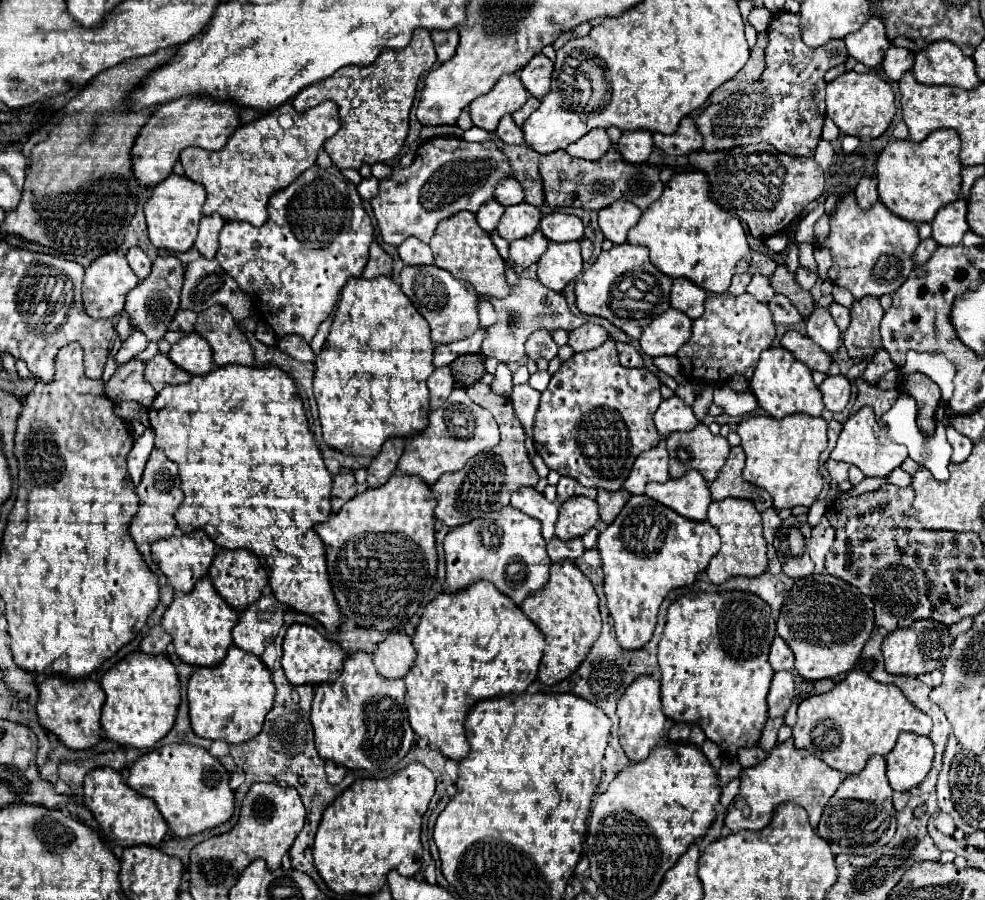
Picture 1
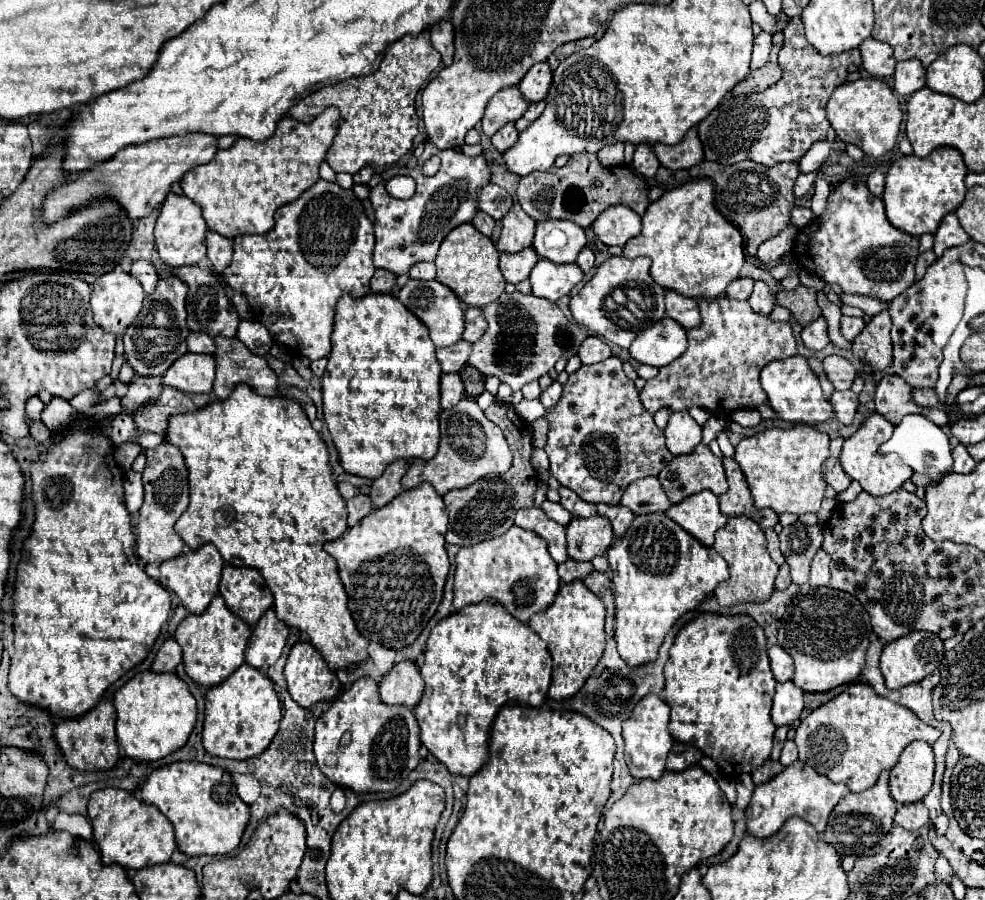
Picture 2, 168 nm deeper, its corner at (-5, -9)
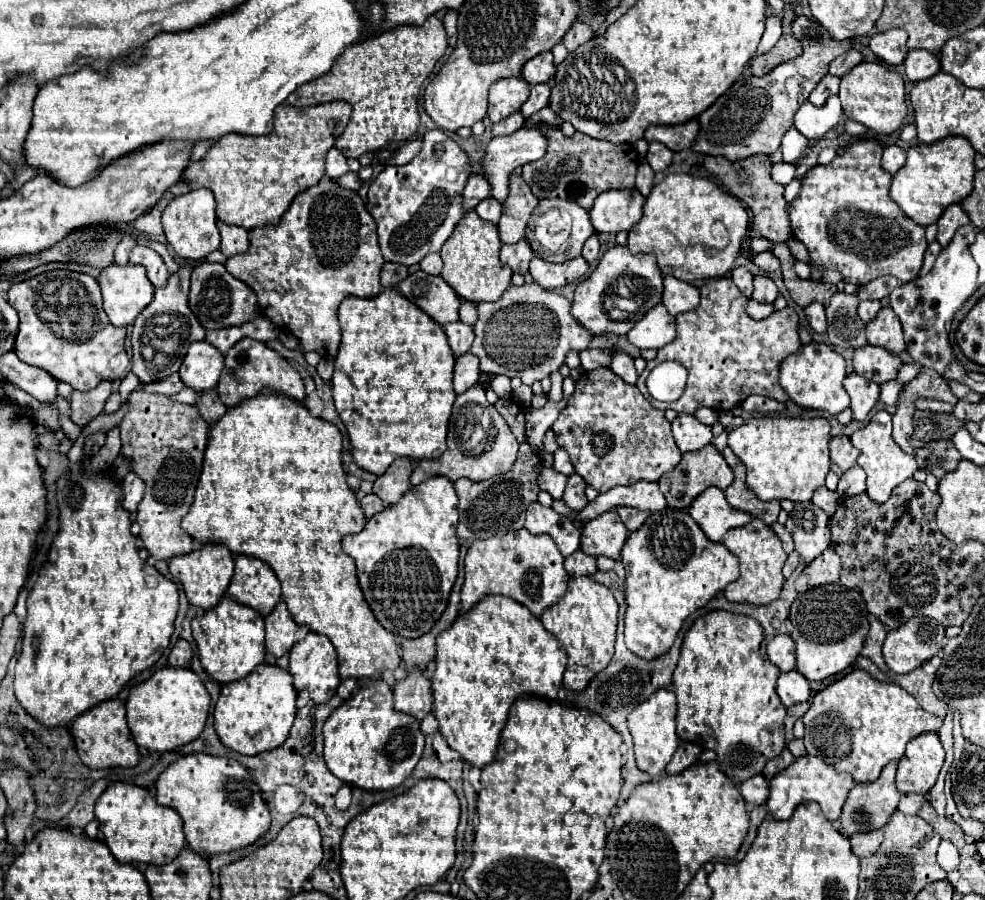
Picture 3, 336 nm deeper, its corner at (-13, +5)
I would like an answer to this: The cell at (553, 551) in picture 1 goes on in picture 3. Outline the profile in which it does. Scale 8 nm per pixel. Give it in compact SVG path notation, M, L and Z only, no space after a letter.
M577 550L565 558L565 570L569 576L593 576L597 572L597 558L591 558L583 554L583 550Z

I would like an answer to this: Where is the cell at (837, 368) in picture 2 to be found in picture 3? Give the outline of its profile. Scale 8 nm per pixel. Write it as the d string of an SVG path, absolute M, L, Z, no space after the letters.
M867 344L863 348L857 348L853 354L853 372L877 384L893 380L899 366L901 366L901 358L883 350L881 346Z

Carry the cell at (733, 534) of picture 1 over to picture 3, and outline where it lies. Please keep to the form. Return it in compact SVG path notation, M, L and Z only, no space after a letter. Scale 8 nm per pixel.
M753 518L747 526L731 528L725 534L723 544L739 558L739 564L741 564L739 578L735 582L731 582L723 592L725 598L729 602L749 602L749 604L769 604L771 600L775 600L785 582L781 568L787 560L787 554L781 548L777 534L763 520Z

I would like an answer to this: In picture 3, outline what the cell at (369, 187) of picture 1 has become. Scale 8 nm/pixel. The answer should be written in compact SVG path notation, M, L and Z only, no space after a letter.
M347 172L343 176L335 180L343 188L351 188L351 190L359 190L361 188L361 180L357 172Z

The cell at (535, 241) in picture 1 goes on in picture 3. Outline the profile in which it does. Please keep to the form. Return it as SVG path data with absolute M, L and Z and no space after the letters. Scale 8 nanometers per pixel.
M521 240L517 244L503 244L503 248L501 248L501 260L507 266L511 266L513 272L527 274L531 258L533 258L533 250L527 240Z

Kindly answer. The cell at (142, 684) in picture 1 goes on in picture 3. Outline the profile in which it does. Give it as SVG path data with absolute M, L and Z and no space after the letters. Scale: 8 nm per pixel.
M163 666L145 682L135 684L127 696L127 724L137 746L147 750L175 750L195 740L209 714L209 692L189 668Z

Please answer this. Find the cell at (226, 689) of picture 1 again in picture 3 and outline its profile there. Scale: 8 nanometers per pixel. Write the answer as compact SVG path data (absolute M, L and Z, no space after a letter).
M259 664L245 680L225 684L215 704L215 730L219 740L239 754L261 754L281 746L293 726L297 690L287 670L277 664Z

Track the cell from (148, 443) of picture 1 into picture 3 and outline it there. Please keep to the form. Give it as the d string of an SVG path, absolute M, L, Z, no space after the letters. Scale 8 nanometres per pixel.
M129 472L123 478L123 508L135 512L141 498L143 498L143 480L135 472Z

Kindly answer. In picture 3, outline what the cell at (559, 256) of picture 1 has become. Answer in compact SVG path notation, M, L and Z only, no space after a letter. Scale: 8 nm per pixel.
M533 256L529 274L541 288L551 290L551 288L559 288L559 286L565 286L565 284L581 278L587 272L587 268L589 268L589 264L583 256L567 260L563 264L553 264L539 256Z

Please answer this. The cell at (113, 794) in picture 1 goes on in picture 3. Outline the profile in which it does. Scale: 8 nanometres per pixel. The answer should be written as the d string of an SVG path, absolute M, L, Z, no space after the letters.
M127 782L109 784L95 802L95 816L105 844L119 862L167 864L185 848L181 816L173 808L157 804L147 788Z

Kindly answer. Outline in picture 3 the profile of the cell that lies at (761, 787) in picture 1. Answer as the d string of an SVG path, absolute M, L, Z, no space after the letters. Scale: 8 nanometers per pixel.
M805 754L801 758L795 758L795 762L791 766L787 766L787 770L779 772L775 778L769 780L769 798L767 798L765 806L767 806L767 812L771 818L787 820L787 818L791 818L793 810L799 804L813 800L823 808L823 814L827 816L827 820L835 822L839 818L841 806L853 786L855 786L855 780L851 778L851 774L835 772L835 768L827 766L827 762L823 762L821 758Z

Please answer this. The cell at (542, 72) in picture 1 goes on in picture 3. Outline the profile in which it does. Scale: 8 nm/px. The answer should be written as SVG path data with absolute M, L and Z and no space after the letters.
M543 52L535 58L531 58L525 66L523 66L523 78L529 84L541 84L541 82L549 82L555 76L555 62L553 62L553 54L551 52Z

